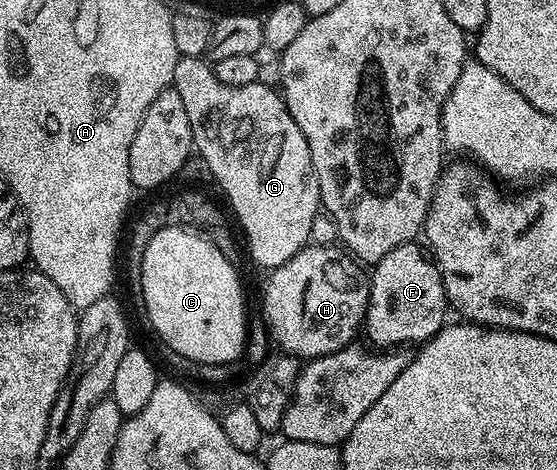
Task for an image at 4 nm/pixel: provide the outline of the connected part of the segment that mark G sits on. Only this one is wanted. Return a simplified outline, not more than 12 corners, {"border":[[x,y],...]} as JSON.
{"border":[[181,56],[172,90],[251,257],[311,242],[322,198],[300,125],[261,82]]}

